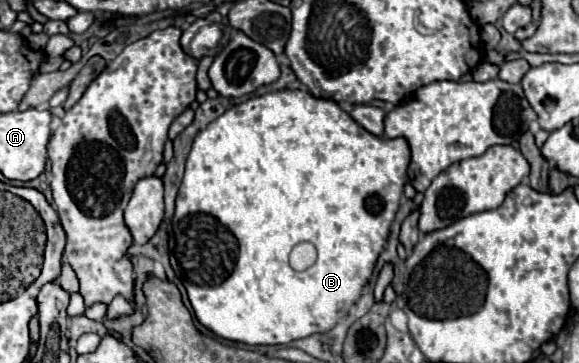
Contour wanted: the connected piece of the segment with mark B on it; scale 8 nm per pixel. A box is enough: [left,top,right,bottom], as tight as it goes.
[172,90,410,346]

